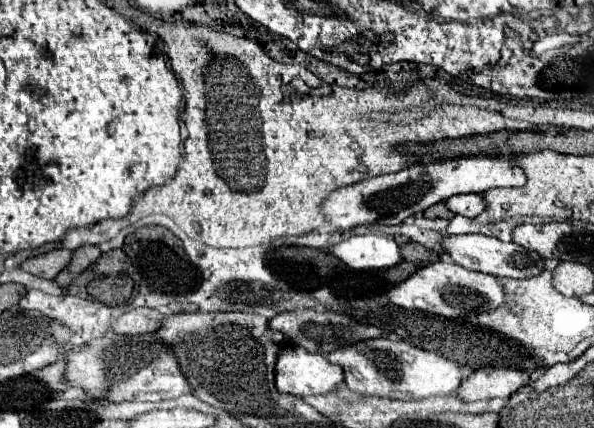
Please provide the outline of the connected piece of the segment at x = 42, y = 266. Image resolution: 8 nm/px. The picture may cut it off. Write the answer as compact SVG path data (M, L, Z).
M53 249L49 253L29 257L21 263L21 269L33 275L39 275L43 279L55 279L55 275L67 265L67 259L71 259L71 251L67 249Z

